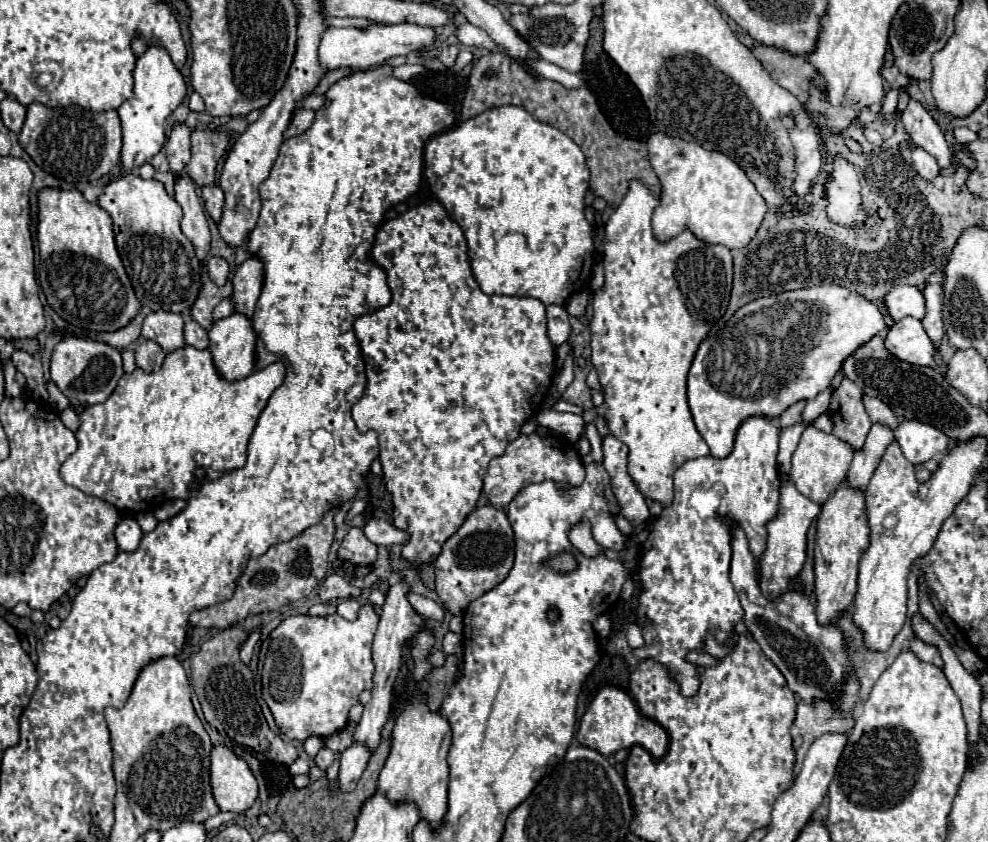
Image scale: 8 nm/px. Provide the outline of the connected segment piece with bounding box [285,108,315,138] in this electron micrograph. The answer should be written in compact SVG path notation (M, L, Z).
M299 108L299 110L295 112L295 116L293 116L291 126L289 126L289 128L287 128L287 132L285 132L285 138L293 138L293 136L303 134L303 132L311 126L311 122L313 122L313 120L315 120L315 110Z

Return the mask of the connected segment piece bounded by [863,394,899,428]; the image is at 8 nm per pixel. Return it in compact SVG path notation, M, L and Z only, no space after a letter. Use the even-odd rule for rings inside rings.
M863 394L863 404L865 404L865 410L873 422L881 422L881 424L887 424L891 428L895 428L899 424L899 420L891 412L891 408L885 402L881 402L879 398Z

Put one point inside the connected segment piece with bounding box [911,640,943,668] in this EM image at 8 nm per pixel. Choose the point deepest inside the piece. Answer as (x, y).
(928, 653)

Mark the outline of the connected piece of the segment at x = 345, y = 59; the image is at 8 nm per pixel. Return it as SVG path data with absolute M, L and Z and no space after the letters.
M369 24L365 28L327 28L323 32L321 44L319 44L319 62L327 70L335 68L355 68L355 70L367 70L371 66L379 66L395 56L407 56L409 52L431 48L437 40L437 34L433 28L423 28L415 24L397 24L397 26L379 26Z

